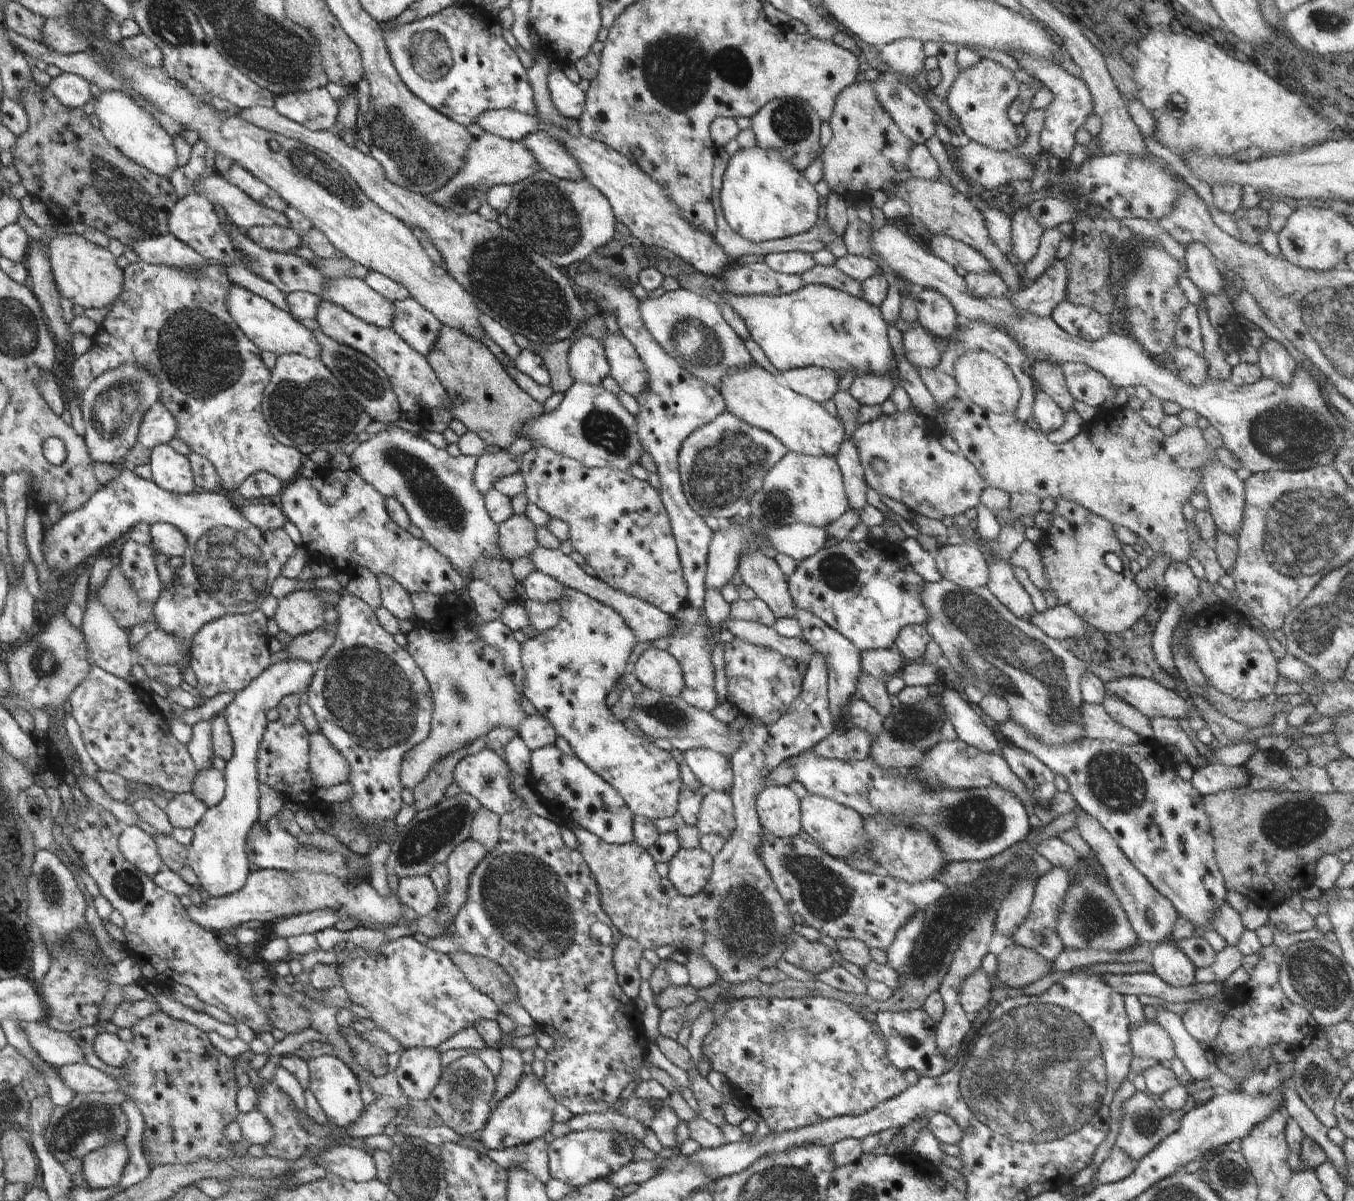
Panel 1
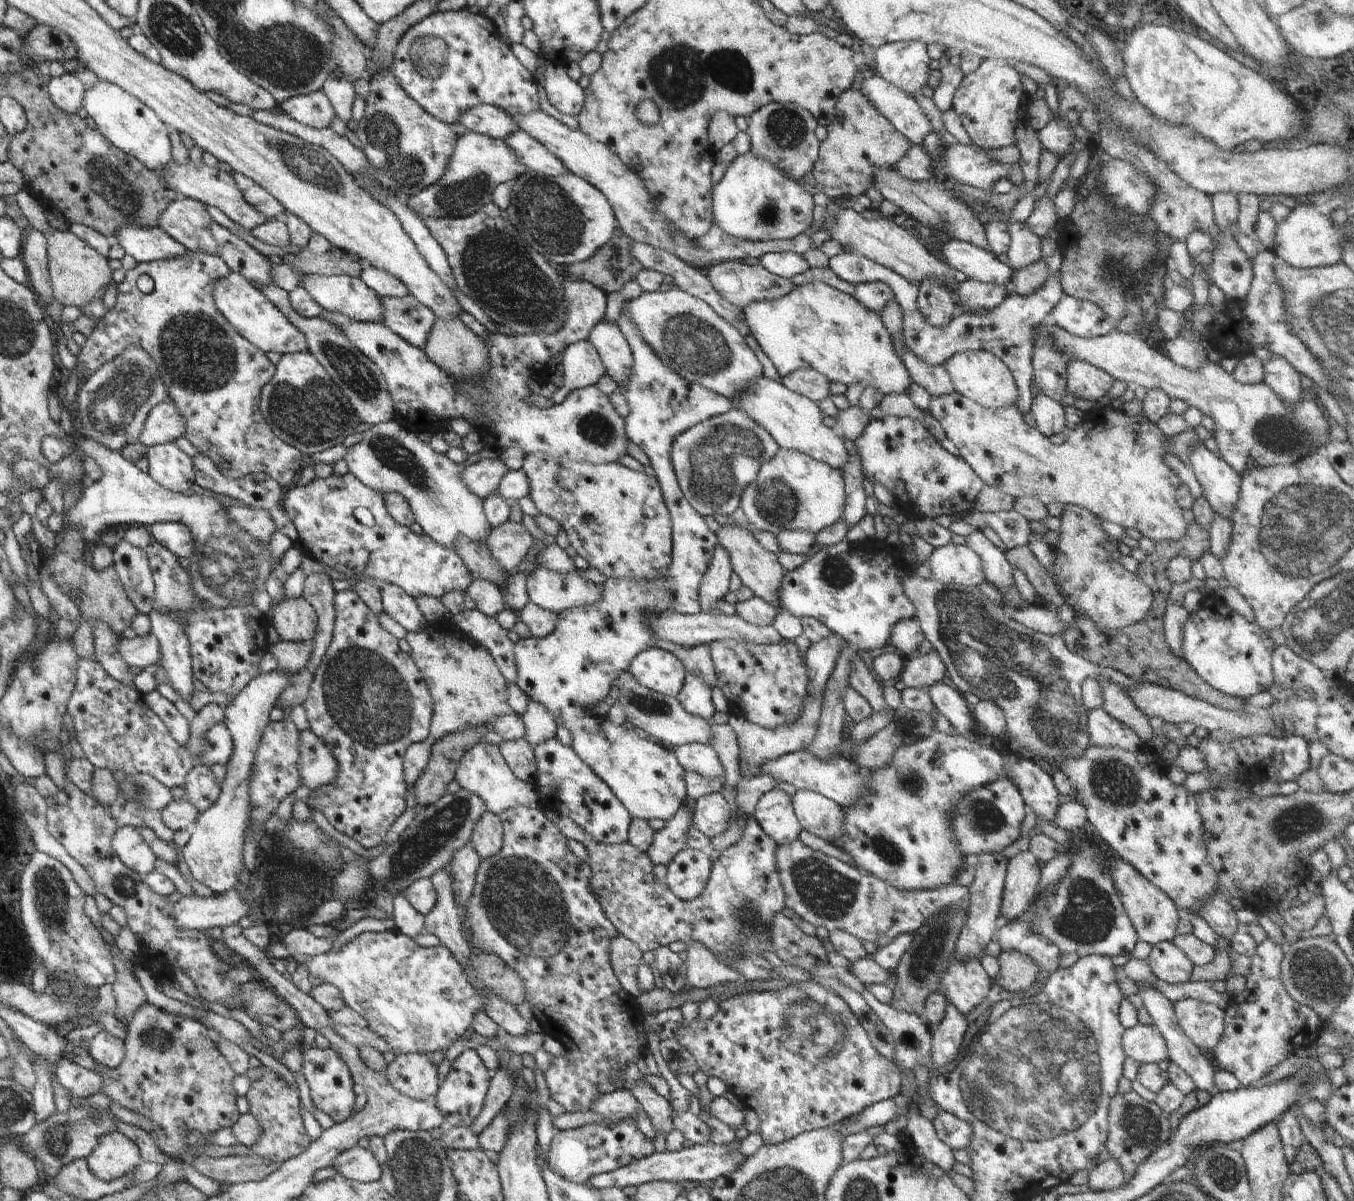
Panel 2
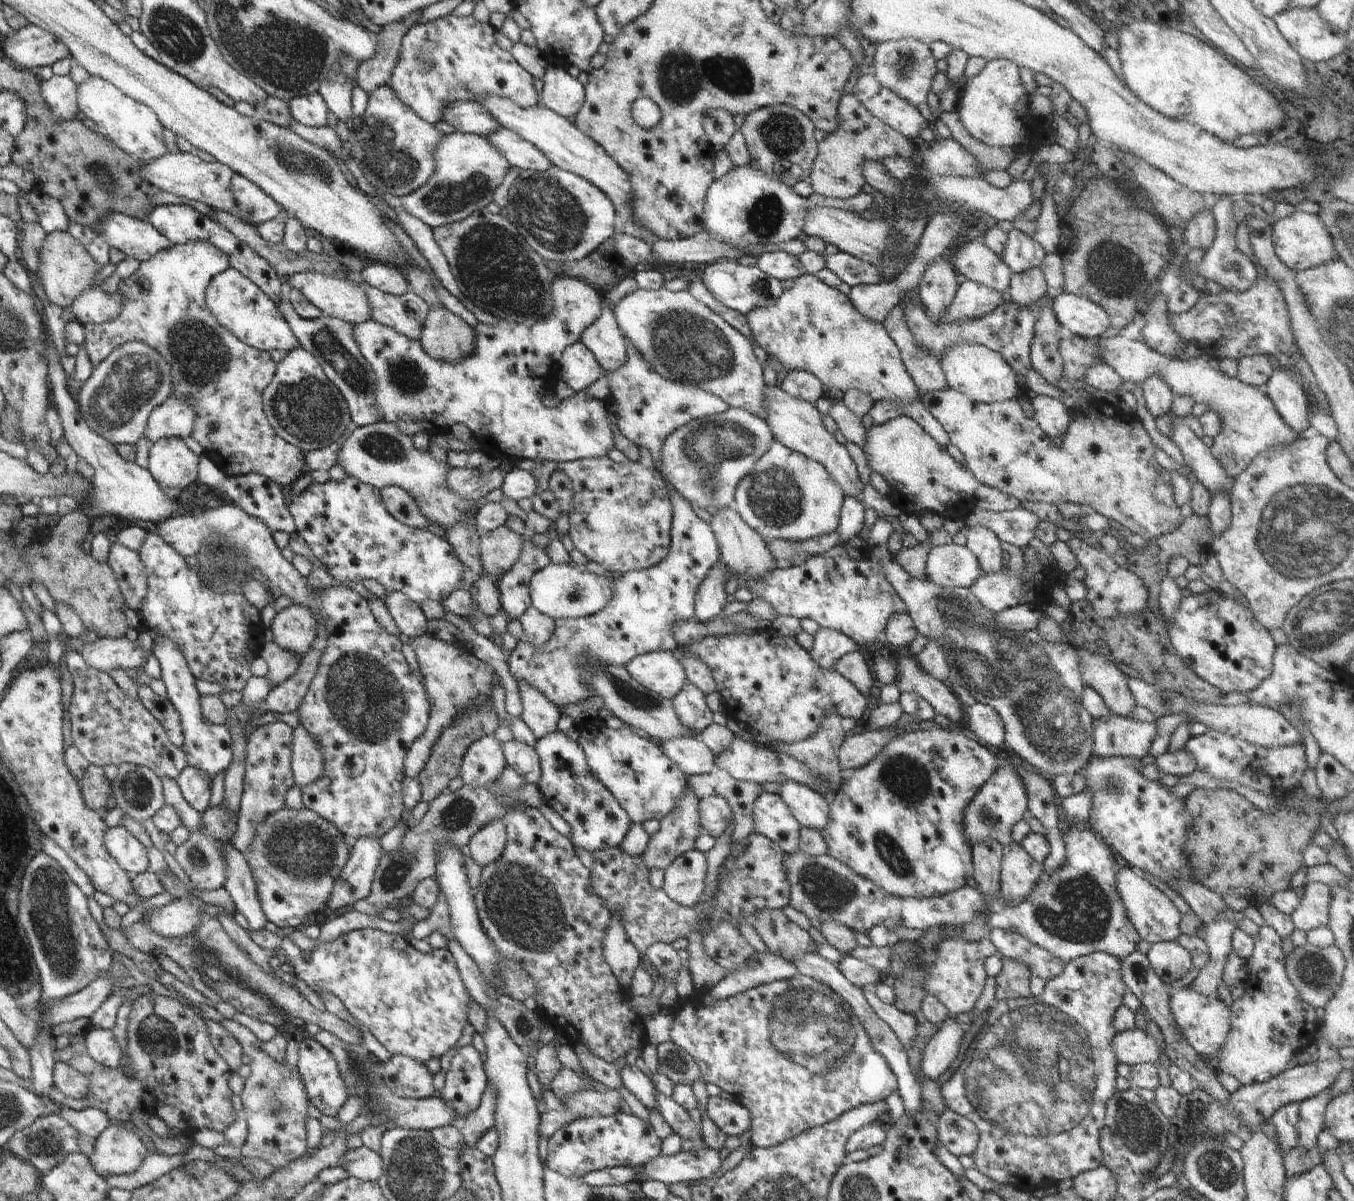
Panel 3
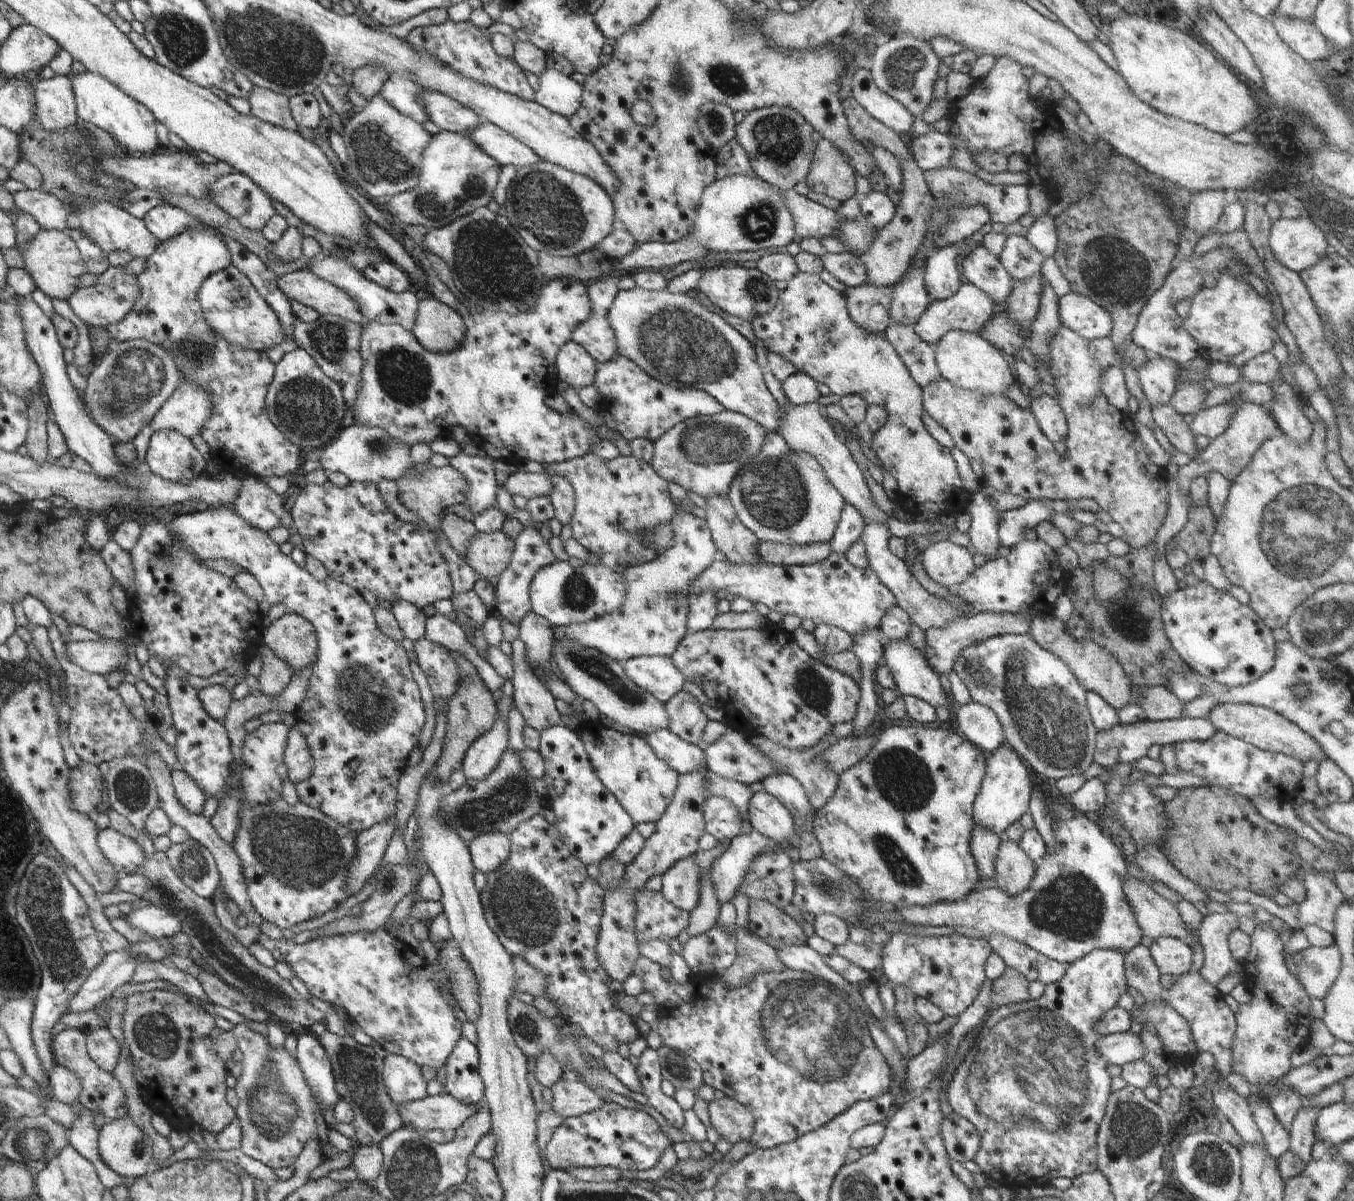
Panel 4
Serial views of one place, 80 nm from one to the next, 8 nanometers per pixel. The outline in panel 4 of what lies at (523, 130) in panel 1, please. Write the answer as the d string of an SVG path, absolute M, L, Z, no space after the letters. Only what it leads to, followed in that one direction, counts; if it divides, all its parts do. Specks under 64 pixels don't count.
M421 90L421 99L426 107L426 112L434 124L438 124L442 131L452 131L466 135L477 128L482 120L472 109L461 102L450 98L448 95Z

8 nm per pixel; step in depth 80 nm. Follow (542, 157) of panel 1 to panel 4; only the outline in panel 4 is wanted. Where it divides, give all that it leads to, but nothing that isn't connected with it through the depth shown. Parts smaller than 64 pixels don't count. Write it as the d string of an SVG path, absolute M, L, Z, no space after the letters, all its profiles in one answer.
M481 122L476 129L466 135L494 157L501 166L512 165L518 168L542 161L531 148L491 122Z

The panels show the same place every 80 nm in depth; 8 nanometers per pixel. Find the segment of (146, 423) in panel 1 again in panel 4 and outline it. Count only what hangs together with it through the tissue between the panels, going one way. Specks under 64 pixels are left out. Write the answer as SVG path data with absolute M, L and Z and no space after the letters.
M184 380L151 419L152 432L178 431L191 439L211 415L211 395Z

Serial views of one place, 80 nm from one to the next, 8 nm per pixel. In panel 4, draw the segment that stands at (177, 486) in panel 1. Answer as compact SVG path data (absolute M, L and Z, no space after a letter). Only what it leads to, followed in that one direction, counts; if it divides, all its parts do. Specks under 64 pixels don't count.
M178 431L152 433L145 459L152 474L173 483L187 483L200 476L207 463L190 439Z

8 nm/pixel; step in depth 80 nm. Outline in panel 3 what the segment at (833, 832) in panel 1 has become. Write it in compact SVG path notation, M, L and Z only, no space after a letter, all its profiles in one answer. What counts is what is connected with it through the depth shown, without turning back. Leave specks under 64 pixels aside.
M794 781L781 783L778 793L794 818L806 828L821 831L827 827L831 810L829 801L819 792Z

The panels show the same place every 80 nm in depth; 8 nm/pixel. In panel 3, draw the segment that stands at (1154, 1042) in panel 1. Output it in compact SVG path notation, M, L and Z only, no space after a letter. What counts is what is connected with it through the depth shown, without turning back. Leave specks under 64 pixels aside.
M1133 1029L1119 1032L1111 1044L1114 1054L1120 1063L1129 1065L1138 1063L1158 1063L1162 1049L1156 1040L1142 1029Z

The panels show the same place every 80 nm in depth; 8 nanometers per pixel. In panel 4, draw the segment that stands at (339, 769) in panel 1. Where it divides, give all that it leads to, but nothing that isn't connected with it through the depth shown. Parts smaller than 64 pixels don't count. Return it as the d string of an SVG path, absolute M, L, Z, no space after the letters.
M296 725L289 728L287 737L285 763L288 769L288 780L294 784L301 783L310 778L314 768L314 759L306 738Z

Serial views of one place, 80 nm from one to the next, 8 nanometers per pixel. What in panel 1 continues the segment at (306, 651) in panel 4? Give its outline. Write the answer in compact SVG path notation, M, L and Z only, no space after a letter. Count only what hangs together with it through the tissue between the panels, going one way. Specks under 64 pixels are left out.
M300 590L287 594L279 600L274 620L281 632L286 632L294 639L304 634L310 634L324 625L324 606L336 605L338 598L347 593L325 590L320 594Z

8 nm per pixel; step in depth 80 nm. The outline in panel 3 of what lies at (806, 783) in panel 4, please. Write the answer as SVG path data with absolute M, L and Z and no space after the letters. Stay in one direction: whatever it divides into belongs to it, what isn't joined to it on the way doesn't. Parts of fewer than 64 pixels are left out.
M826 713L824 718L819 722L816 732L805 738L804 741L788 743L772 744L769 748L780 753L792 755L796 760L805 762L816 774L820 774L823 778L823 785L830 789L833 794L836 788L840 786L840 776L842 776L842 768L839 765L838 753L841 744L844 742L846 736L842 723L842 717L836 713Z

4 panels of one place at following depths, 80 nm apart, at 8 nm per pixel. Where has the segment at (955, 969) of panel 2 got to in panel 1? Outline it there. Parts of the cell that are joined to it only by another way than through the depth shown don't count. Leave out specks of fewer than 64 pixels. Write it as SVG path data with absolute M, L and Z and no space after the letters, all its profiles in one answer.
M980 967L964 978L958 990L958 1002L968 1016L972 1018L990 1006L992 988L989 976Z

